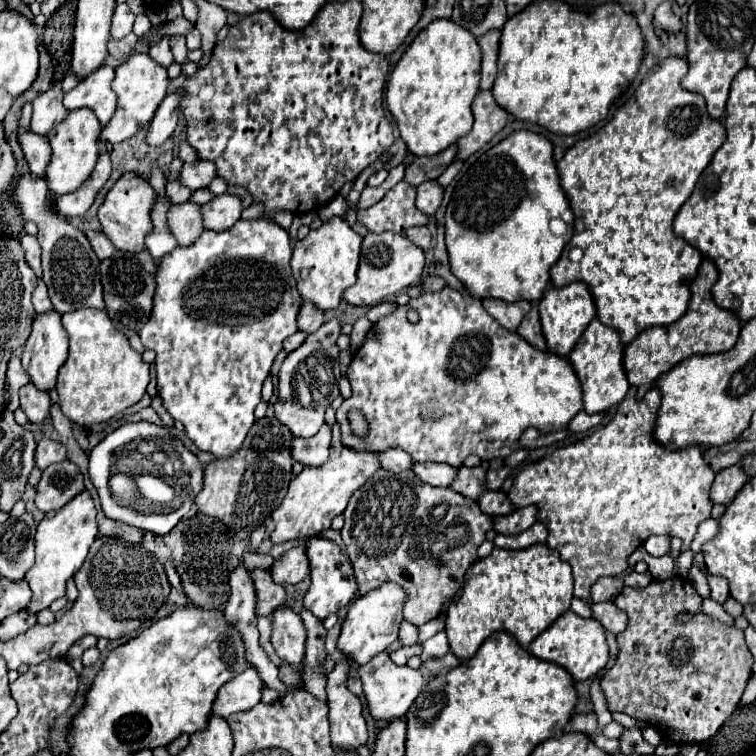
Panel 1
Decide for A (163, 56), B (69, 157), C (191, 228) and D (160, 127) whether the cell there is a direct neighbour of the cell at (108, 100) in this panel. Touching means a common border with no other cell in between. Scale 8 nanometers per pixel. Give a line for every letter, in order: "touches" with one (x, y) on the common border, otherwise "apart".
A: apart
B: touches (90, 110)
C: apart
D: apart

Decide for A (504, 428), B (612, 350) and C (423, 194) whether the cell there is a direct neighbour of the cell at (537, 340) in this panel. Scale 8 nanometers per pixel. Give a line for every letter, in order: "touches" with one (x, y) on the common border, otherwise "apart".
A: touches (530, 343)
B: apart
C: apart

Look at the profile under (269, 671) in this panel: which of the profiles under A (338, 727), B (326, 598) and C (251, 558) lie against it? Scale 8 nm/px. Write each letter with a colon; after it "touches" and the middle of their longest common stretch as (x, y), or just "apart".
A: apart
B: apart
C: touches (244, 567)

